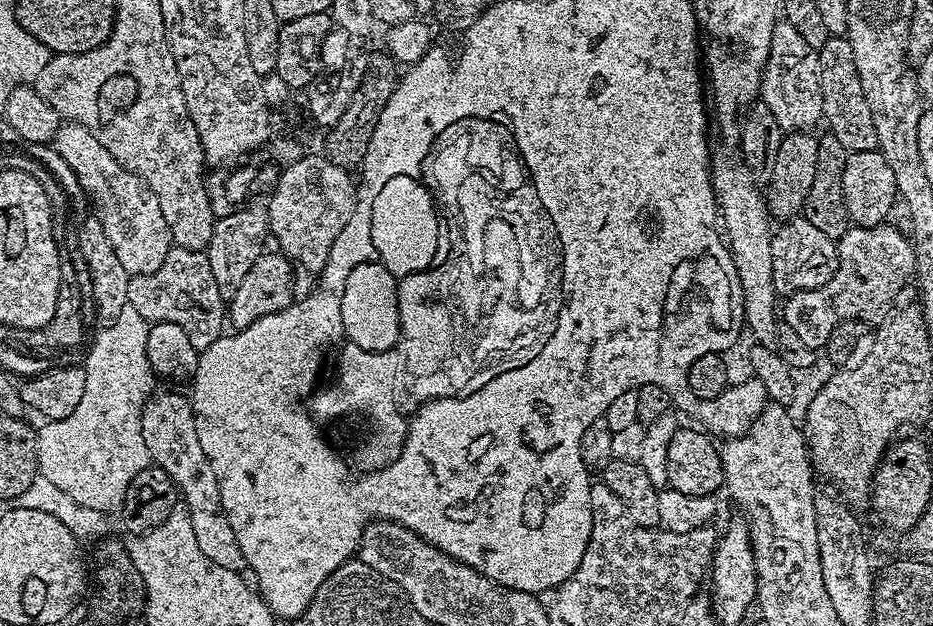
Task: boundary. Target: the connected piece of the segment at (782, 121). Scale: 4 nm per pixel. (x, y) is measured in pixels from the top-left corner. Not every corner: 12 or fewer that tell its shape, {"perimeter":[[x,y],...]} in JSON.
{"perimeter":[[778,22],[760,83],[785,133],[825,119],[817,49]]}

